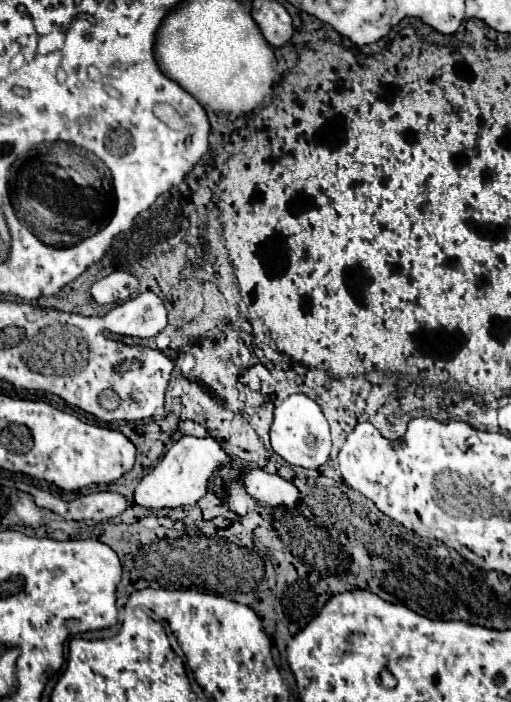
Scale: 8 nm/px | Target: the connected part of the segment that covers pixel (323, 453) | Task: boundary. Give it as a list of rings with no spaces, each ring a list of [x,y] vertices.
[[[290,395],[280,407],[276,407],[270,439],[272,439],[274,451],[282,459],[286,459],[290,465],[318,469],[328,461],[330,429],[328,429],[328,423],[326,423],[318,403],[306,395]]]

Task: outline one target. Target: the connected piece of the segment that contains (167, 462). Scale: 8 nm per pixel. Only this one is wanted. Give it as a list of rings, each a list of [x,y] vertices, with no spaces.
[[[182,437],[178,439],[166,455],[158,461],[154,469],[150,469],[134,489],[134,503],[148,507],[148,509],[164,509],[164,507],[180,507],[180,505],[194,505],[206,493],[206,485],[212,477],[212,471],[218,463],[228,461],[224,449],[212,437]]]

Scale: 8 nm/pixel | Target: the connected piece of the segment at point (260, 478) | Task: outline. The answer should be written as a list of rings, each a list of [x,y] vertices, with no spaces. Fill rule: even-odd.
[[[248,469],[242,471],[242,479],[246,481],[246,489],[258,501],[258,505],[290,507],[298,499],[298,489],[278,475],[264,473],[260,469]]]

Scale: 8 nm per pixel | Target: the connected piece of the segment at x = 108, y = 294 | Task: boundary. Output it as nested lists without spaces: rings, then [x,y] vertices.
[[[114,271],[110,275],[106,275],[104,279],[96,281],[90,287],[90,295],[96,303],[100,305],[112,305],[112,303],[122,303],[126,299],[130,299],[136,289],[138,289],[138,279],[128,273],[128,271]]]

